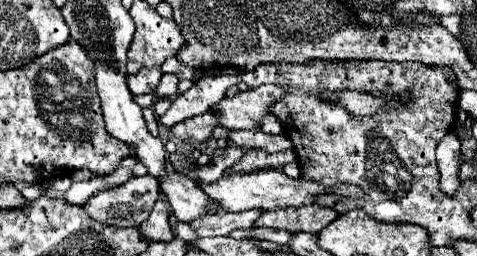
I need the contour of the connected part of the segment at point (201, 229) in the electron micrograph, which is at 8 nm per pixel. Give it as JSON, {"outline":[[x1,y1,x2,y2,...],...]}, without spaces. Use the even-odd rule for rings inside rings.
{"outline":[[250,209,250,211,240,211,240,213,206,215,198,221,194,221,192,229,196,231,198,237,230,235,234,229,252,229,260,215,262,215,262,209]]}

